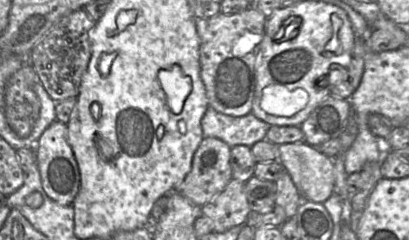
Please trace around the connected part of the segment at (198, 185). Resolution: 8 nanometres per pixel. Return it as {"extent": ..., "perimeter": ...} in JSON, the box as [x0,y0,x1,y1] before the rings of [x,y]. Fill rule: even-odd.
{"extent":[175,137,232,206],"perimeter":[[[204,137],[196,149],[192,166],[175,191],[197,206],[217,196],[232,177],[231,147],[216,137]]]}

